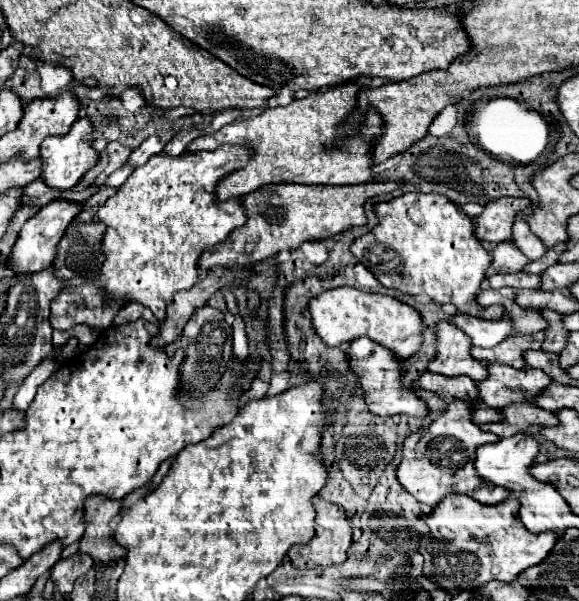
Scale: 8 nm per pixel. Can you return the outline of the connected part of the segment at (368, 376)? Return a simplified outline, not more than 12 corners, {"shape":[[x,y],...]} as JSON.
{"shape":[[360,338],[350,368],[376,416],[424,418],[428,406],[402,386],[402,360]]}

